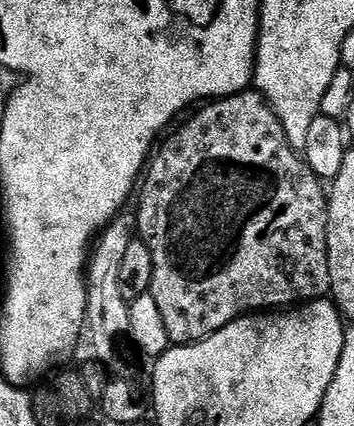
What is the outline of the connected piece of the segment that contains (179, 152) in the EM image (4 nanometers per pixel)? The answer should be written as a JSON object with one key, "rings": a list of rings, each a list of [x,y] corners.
{"rings":[[[250,88],[241,91],[240,94],[232,94],[230,98],[210,101],[202,105],[197,112],[198,114],[162,150],[160,147],[152,155],[147,173],[139,186],[141,203],[137,206],[138,232],[136,233],[150,249],[151,261],[154,264],[154,274],[151,276],[148,293],[155,296],[155,305],[163,316],[170,343],[179,346],[203,340],[219,332],[219,328],[231,324],[237,318],[244,318],[247,314],[269,312],[274,308],[293,308],[298,304],[324,299],[330,293],[332,284],[328,264],[329,204],[326,187],[322,179],[315,177],[311,172],[304,157],[287,140],[283,132],[283,124],[277,113],[270,108],[268,100],[262,94],[258,94],[256,89]]]}

